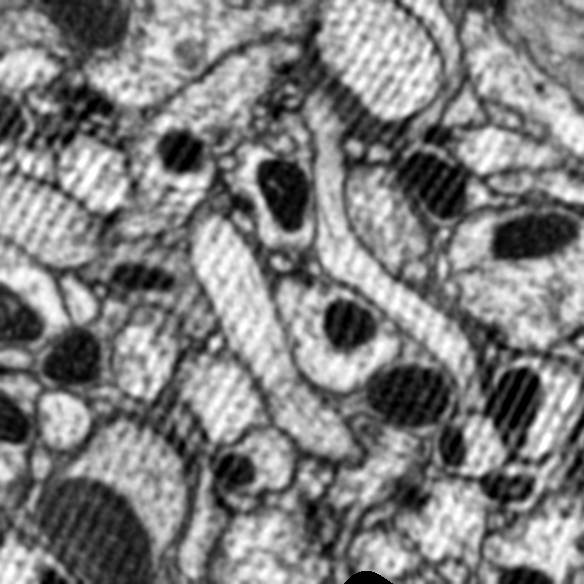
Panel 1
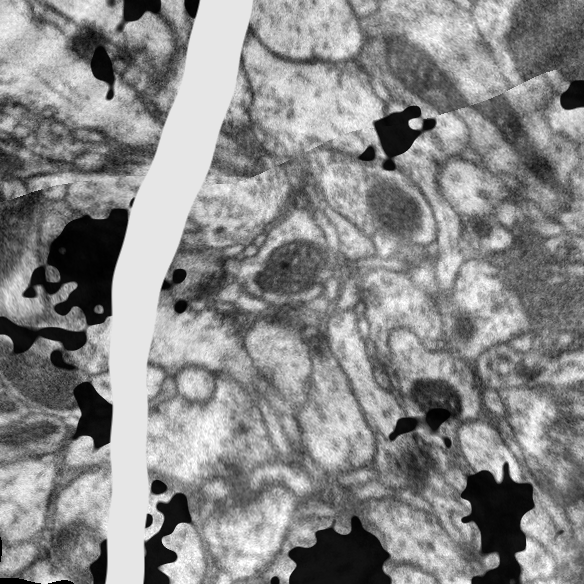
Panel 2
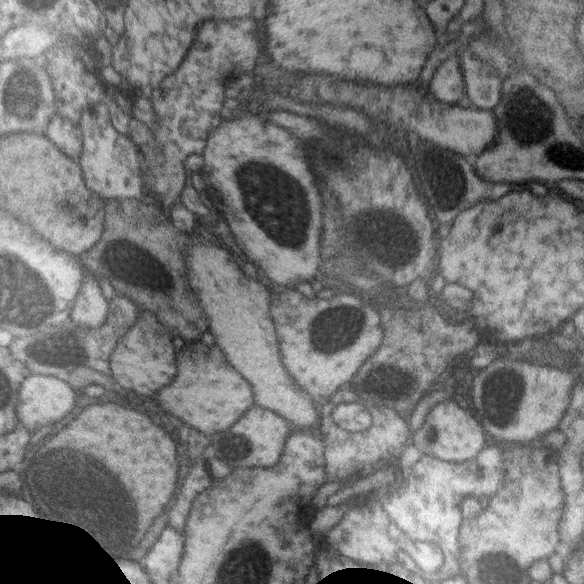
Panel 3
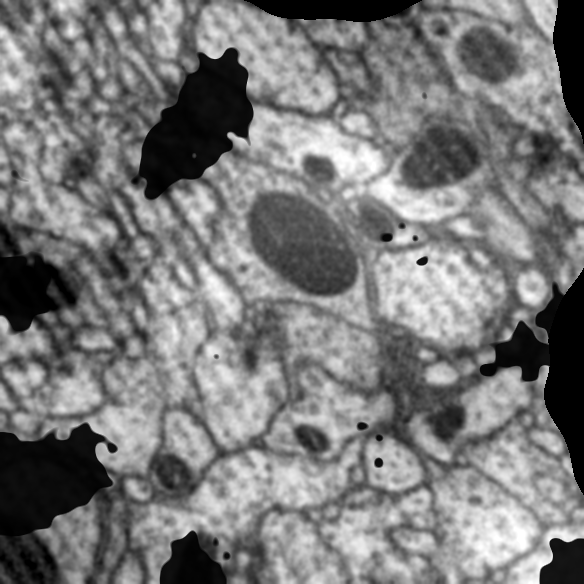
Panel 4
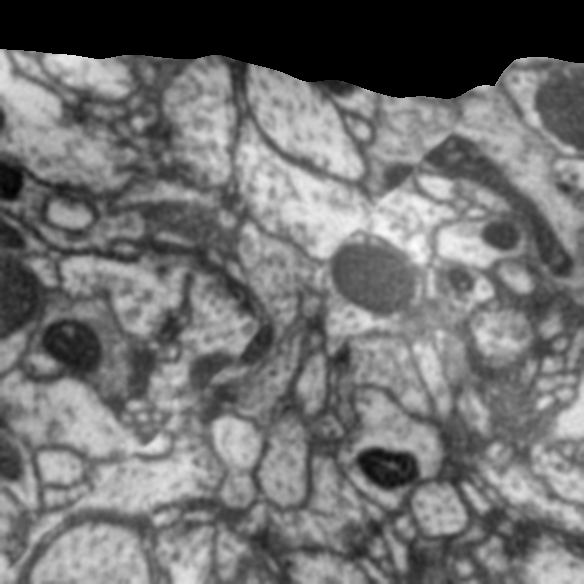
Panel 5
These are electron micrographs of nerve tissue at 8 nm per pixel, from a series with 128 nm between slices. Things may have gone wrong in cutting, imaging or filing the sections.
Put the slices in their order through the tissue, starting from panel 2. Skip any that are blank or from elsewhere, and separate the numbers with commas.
2, 5, 4, 3, 1

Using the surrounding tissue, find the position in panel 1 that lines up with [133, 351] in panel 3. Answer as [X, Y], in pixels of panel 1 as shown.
[134, 357]

